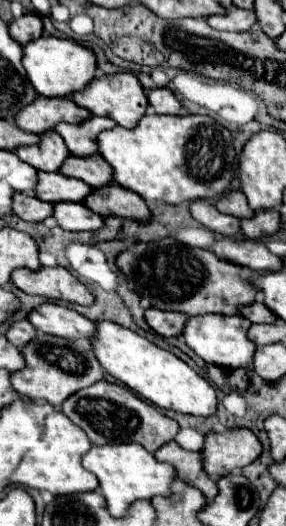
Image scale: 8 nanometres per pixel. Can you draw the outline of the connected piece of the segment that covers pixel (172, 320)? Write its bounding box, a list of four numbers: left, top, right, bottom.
[146,307,188,337]

